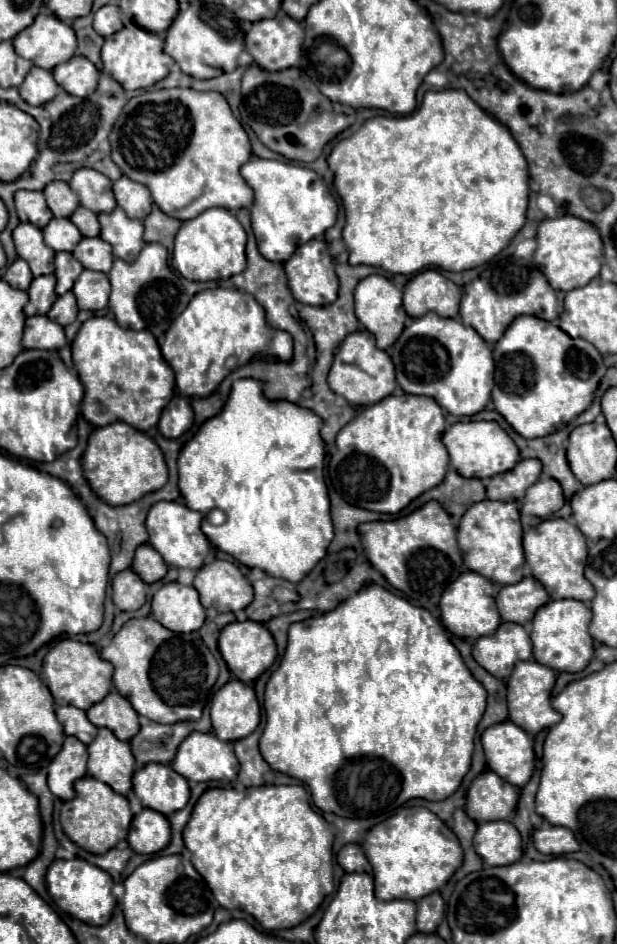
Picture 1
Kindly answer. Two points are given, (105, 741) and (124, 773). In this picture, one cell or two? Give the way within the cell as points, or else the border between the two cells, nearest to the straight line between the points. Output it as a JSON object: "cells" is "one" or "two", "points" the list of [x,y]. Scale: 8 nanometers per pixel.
{"cells":"one","points":[[112,746],[115,761]]}

